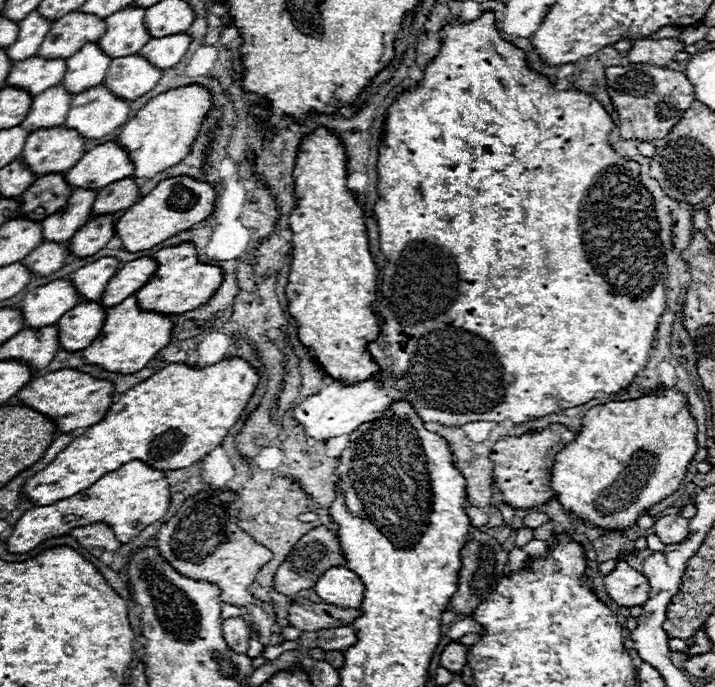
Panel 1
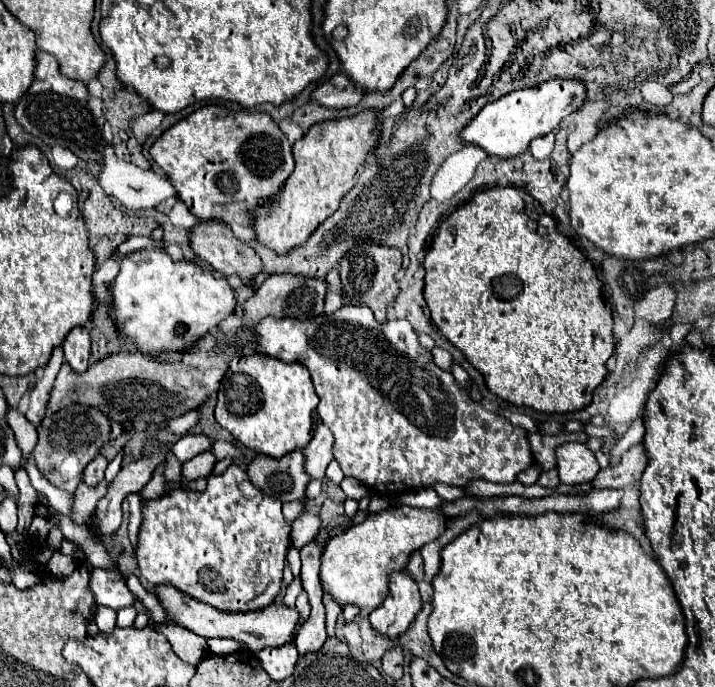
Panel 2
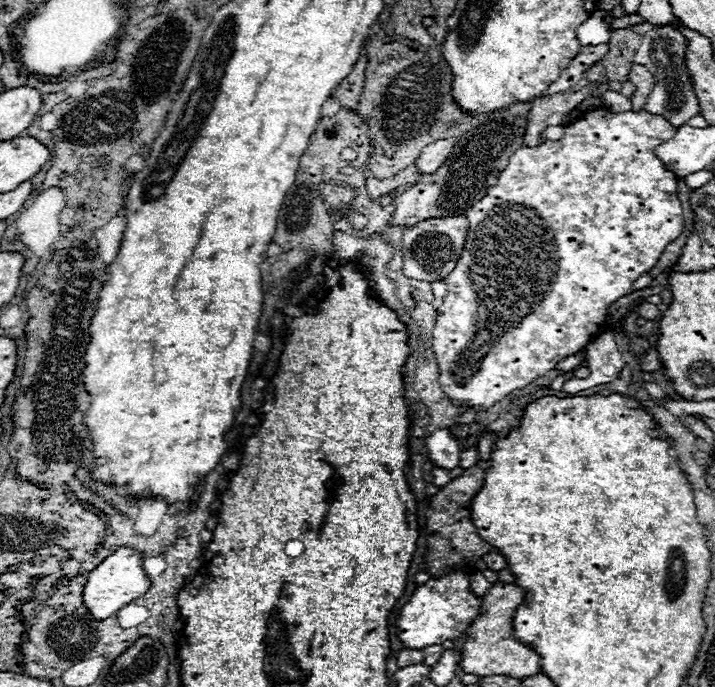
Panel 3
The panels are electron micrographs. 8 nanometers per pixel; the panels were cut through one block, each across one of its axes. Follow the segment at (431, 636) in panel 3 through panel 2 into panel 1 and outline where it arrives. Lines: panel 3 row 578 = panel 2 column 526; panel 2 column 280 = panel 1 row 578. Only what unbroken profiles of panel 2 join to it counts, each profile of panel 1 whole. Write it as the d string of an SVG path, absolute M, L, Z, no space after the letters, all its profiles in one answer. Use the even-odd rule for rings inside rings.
M346 566L328 568L314 584L314 592L340 608L358 608L364 600L364 584L356 572Z

